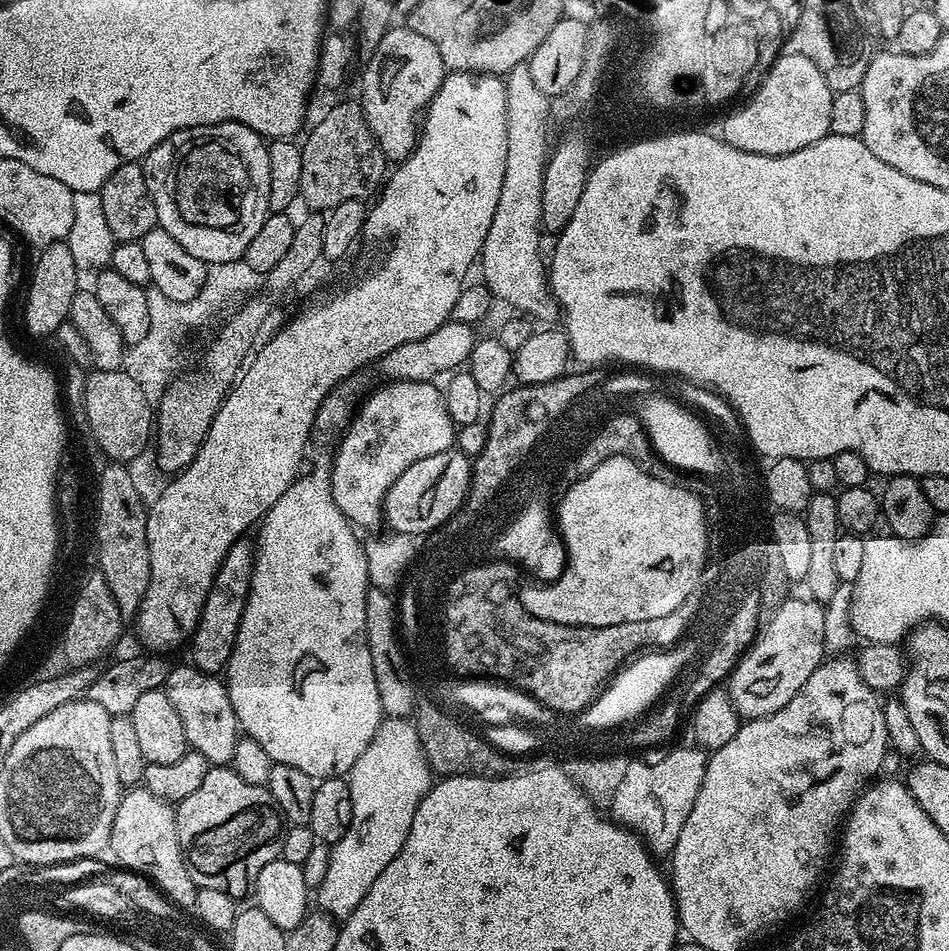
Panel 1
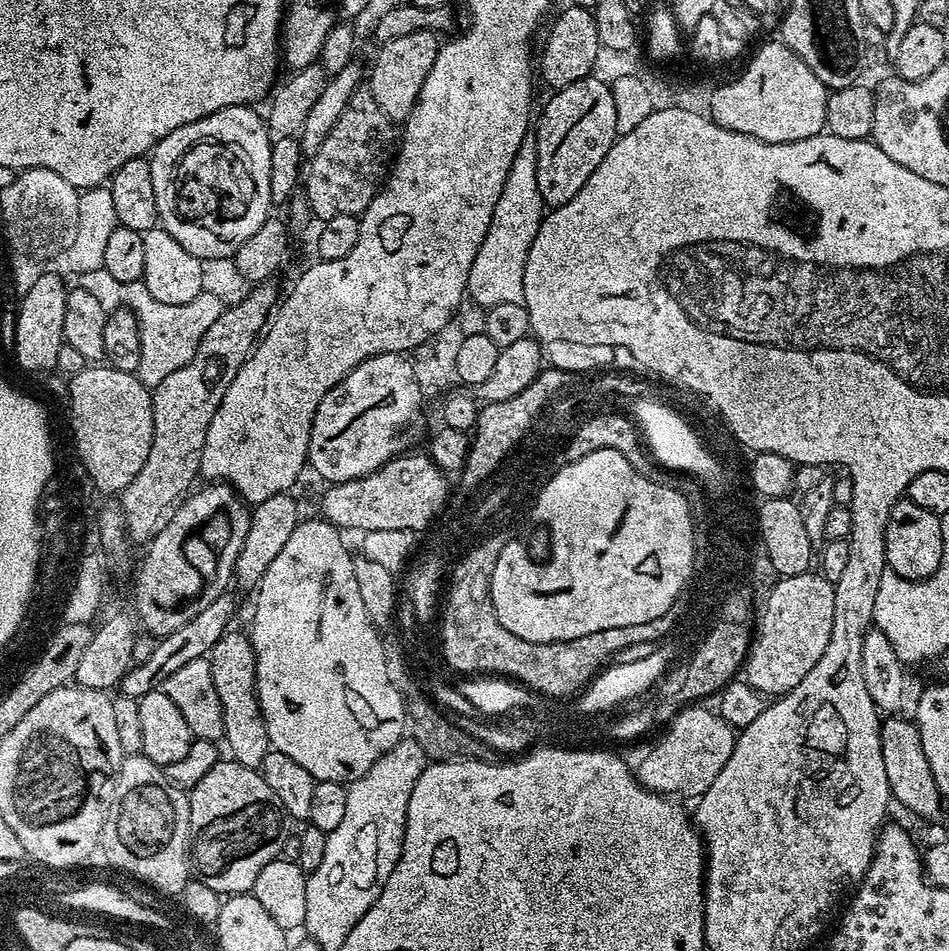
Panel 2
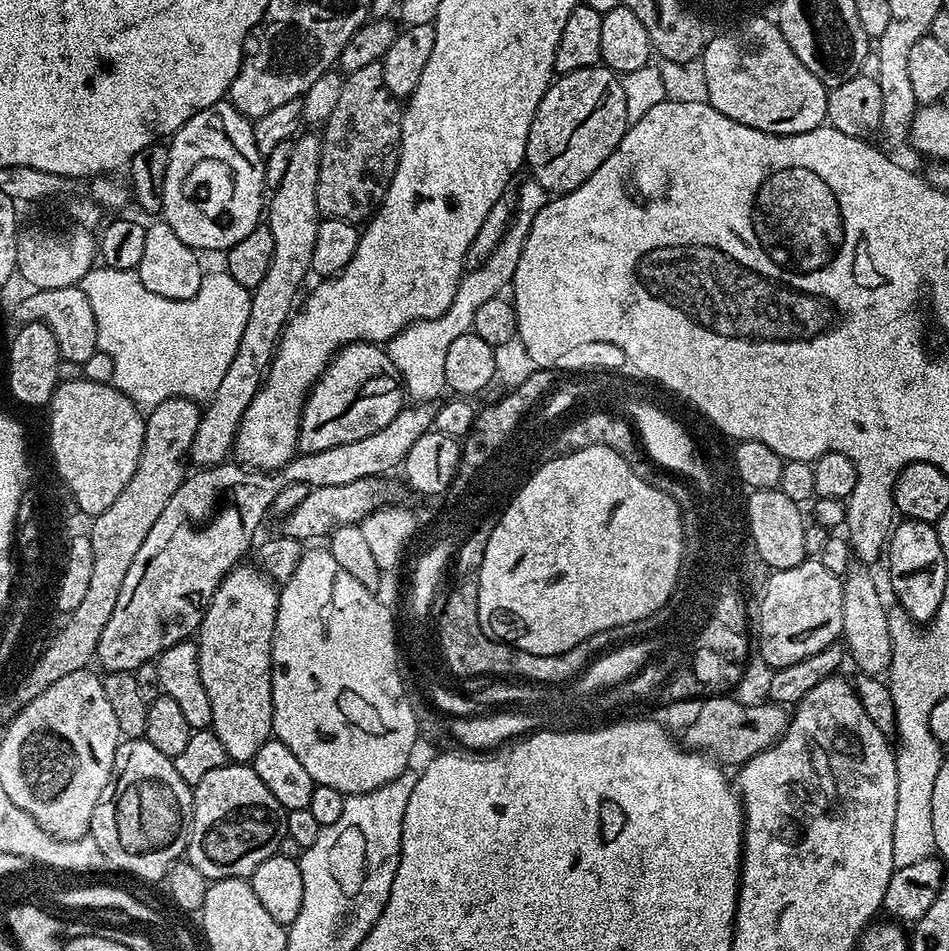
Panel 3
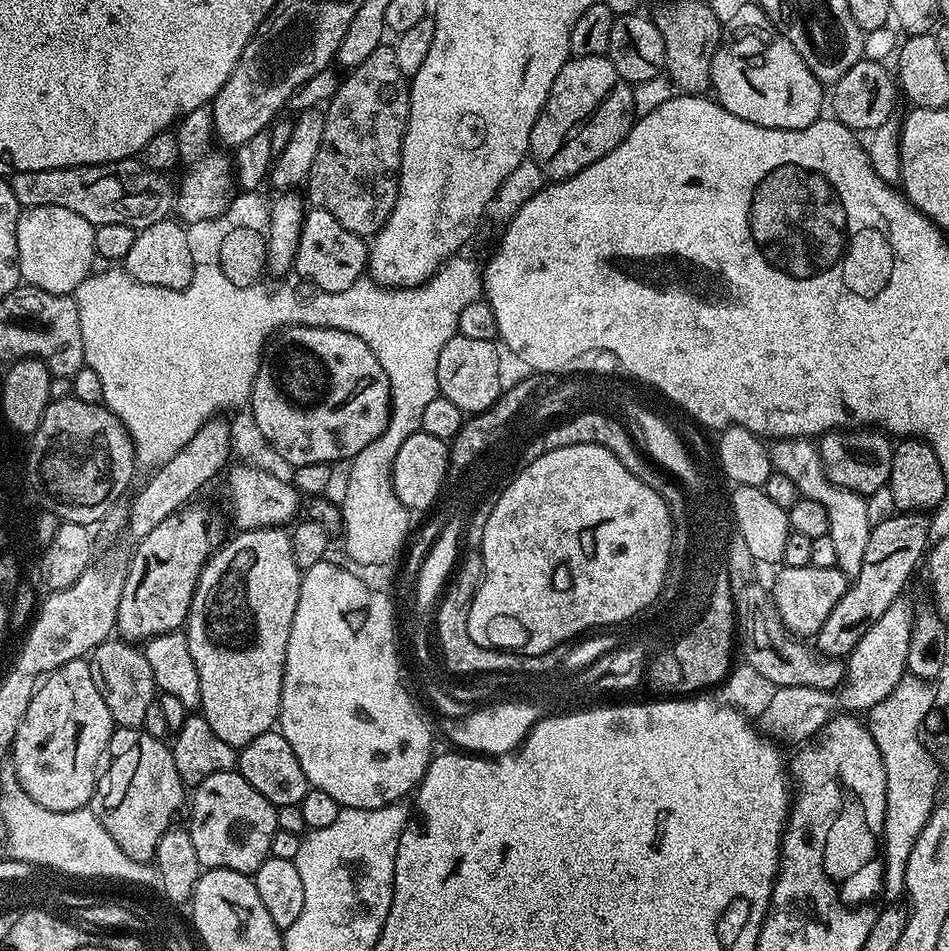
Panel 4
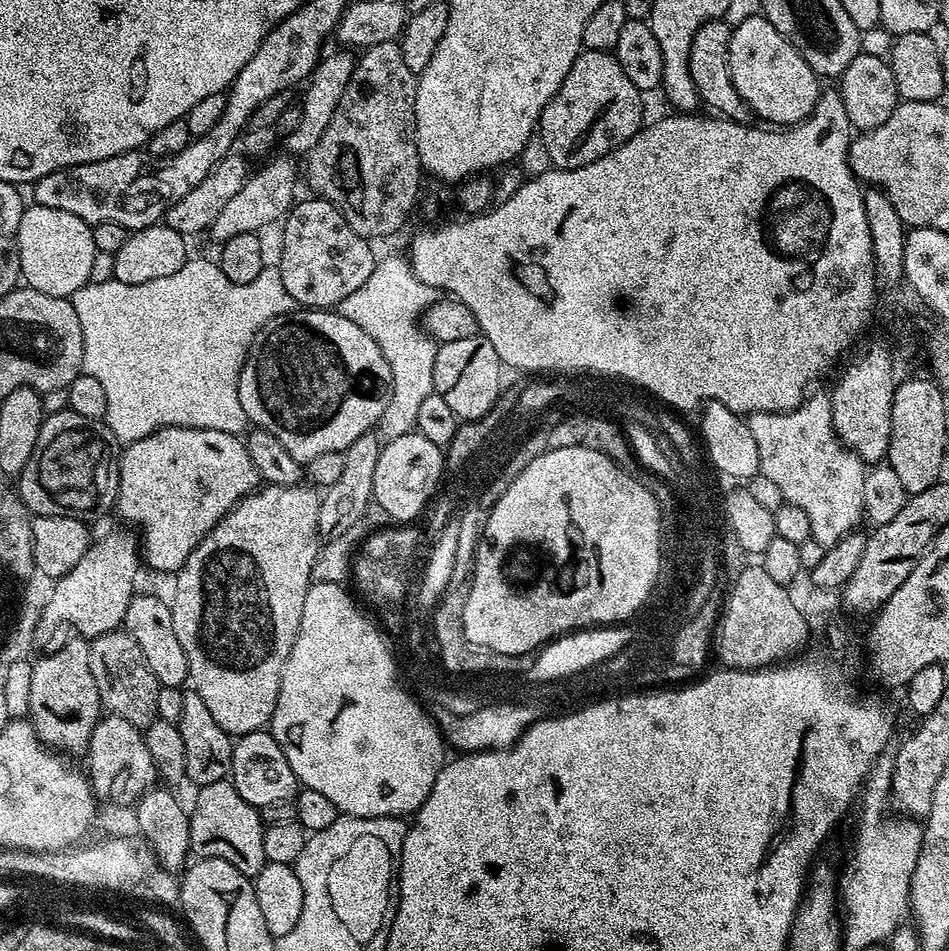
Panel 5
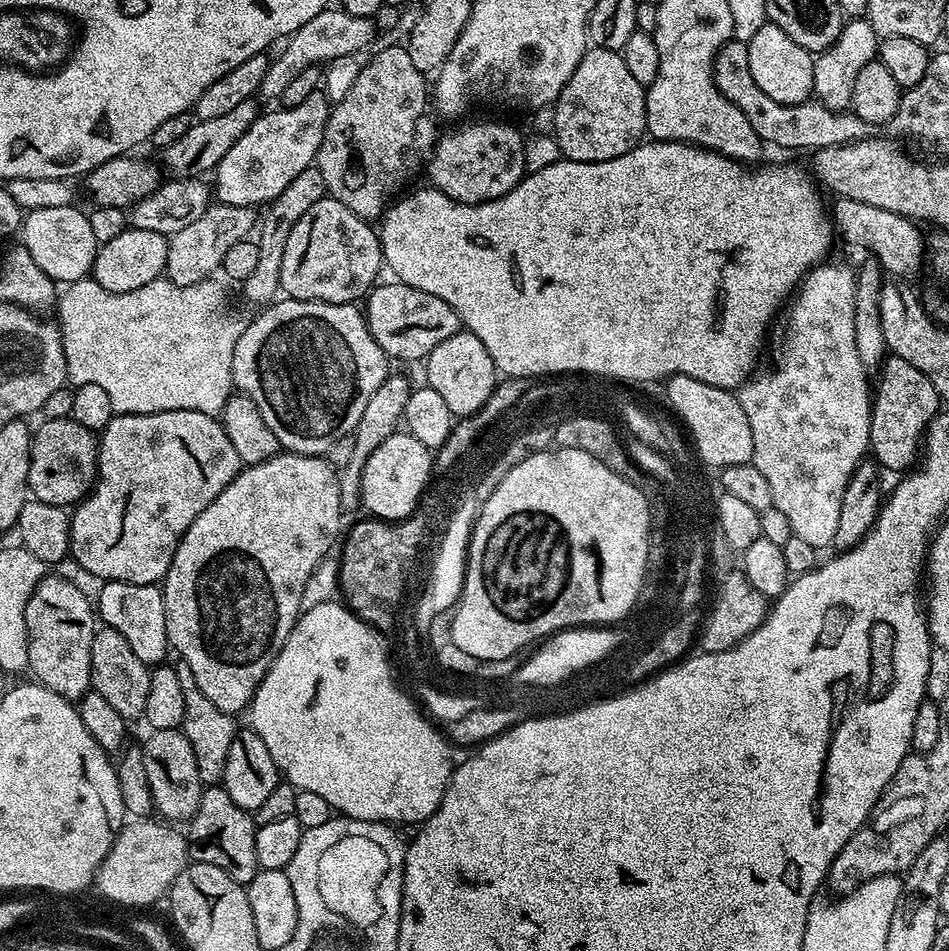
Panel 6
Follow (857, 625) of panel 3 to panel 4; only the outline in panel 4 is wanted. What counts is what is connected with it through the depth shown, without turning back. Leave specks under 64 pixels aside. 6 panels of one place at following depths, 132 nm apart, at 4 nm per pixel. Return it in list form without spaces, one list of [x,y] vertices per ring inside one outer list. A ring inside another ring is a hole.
[[[780,438],[771,445],[770,455],[773,469],[796,483],[801,497],[817,500],[825,507],[829,514],[829,532],[835,548],[837,548],[838,562],[836,567],[845,572],[850,578],[860,574],[862,558],[866,558],[866,546],[870,542],[870,534],[874,523],[873,517],[868,517],[868,503],[858,492],[851,492],[840,488],[828,479],[824,463],[820,457],[820,449],[808,438]]]

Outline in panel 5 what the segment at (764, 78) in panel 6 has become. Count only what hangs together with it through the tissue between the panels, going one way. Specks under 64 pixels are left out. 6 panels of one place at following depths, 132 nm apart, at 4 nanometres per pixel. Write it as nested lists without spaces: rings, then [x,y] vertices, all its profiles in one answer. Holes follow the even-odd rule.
[[[762,14],[746,18],[746,22],[735,25],[730,38],[730,54],[728,55],[730,78],[734,82],[734,90],[750,106],[753,117],[769,120],[772,126],[795,126],[811,116],[822,91],[821,81],[802,54],[787,38],[771,24]]]

